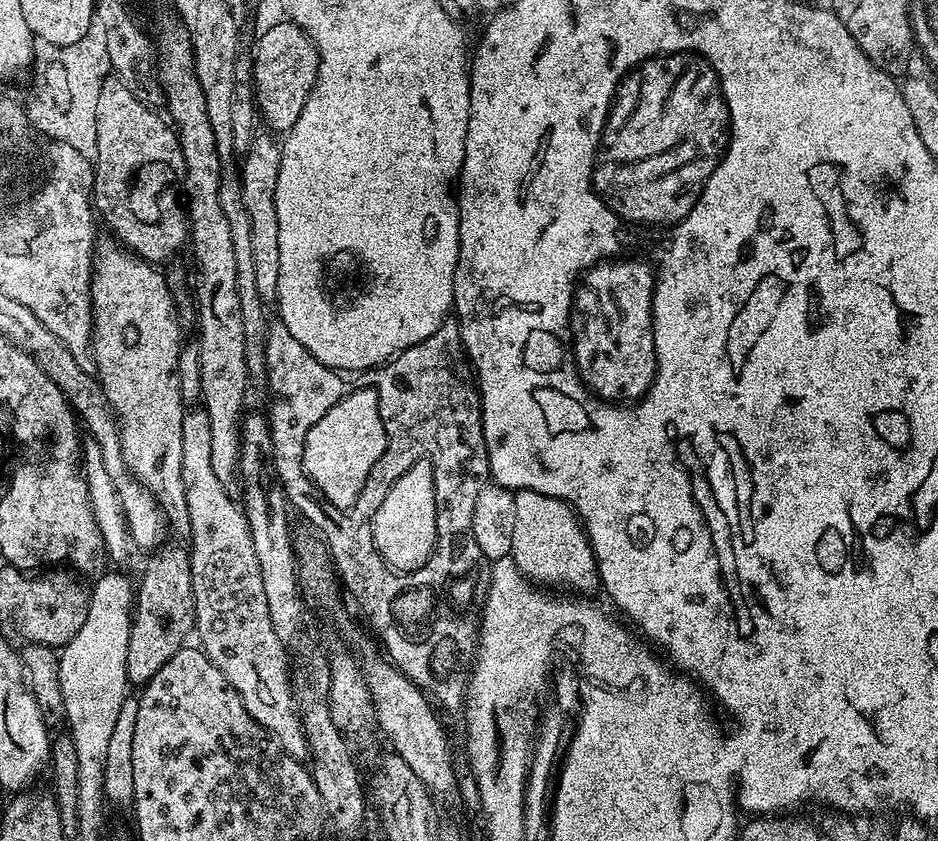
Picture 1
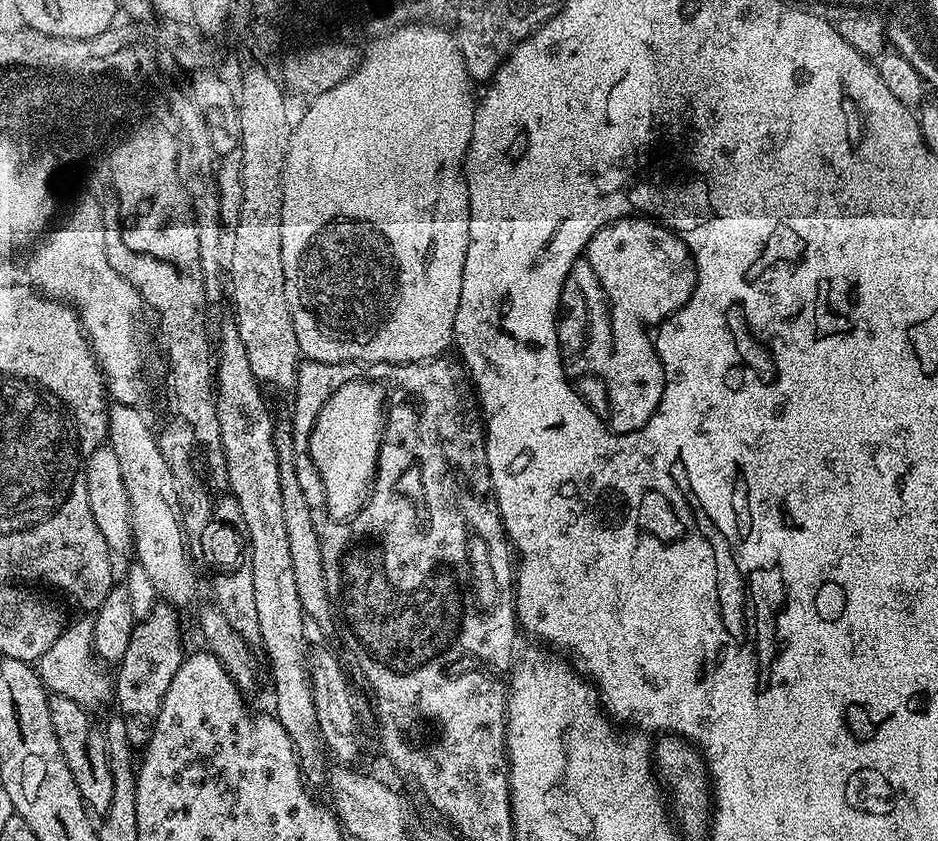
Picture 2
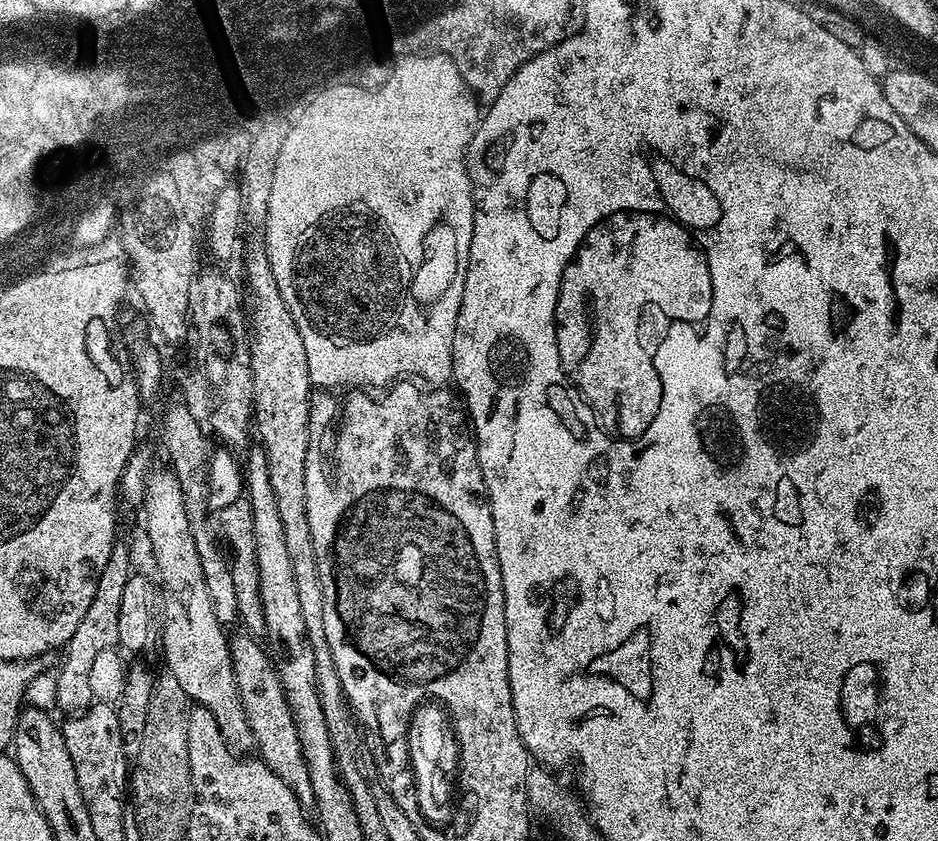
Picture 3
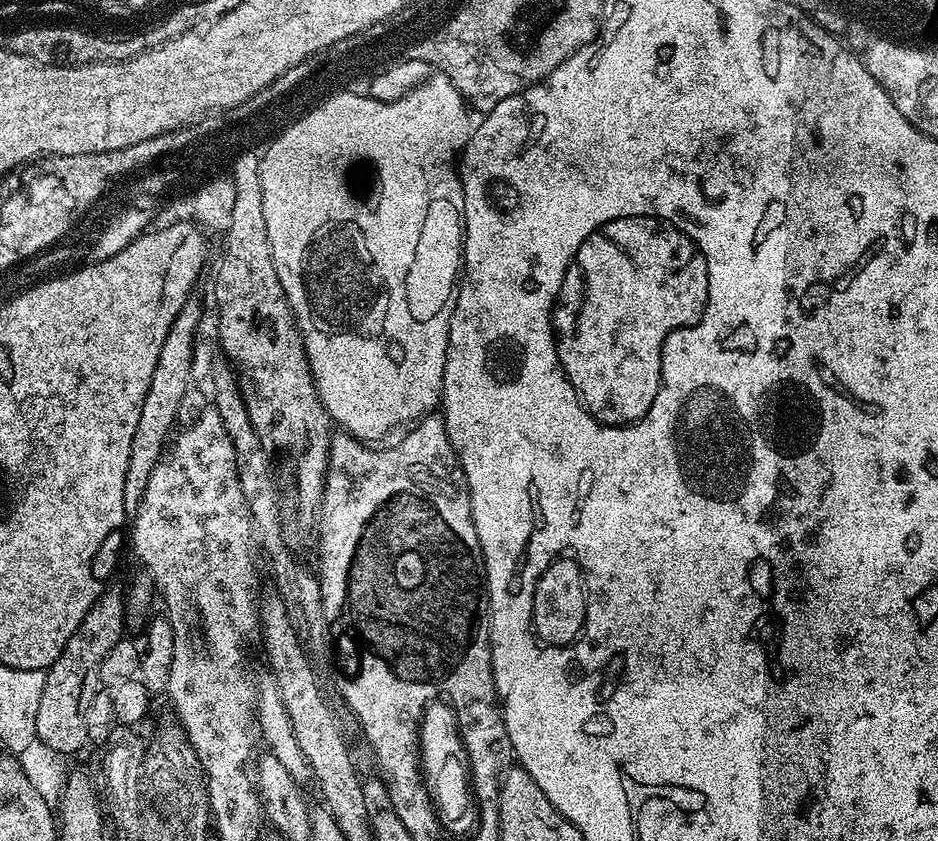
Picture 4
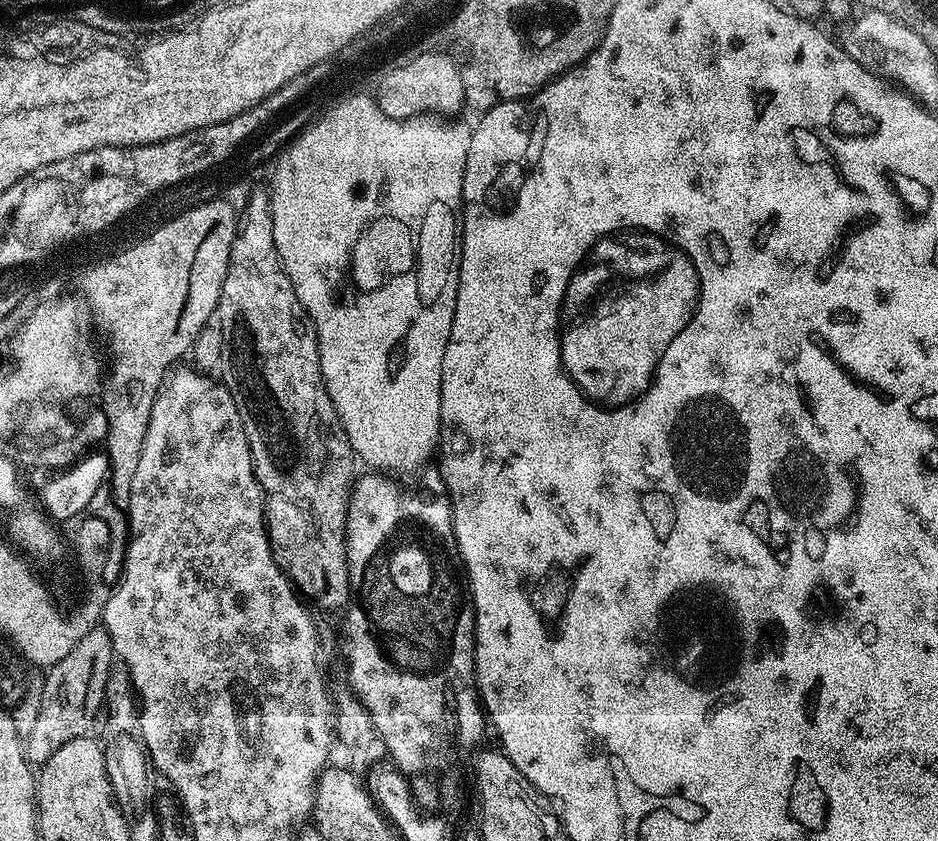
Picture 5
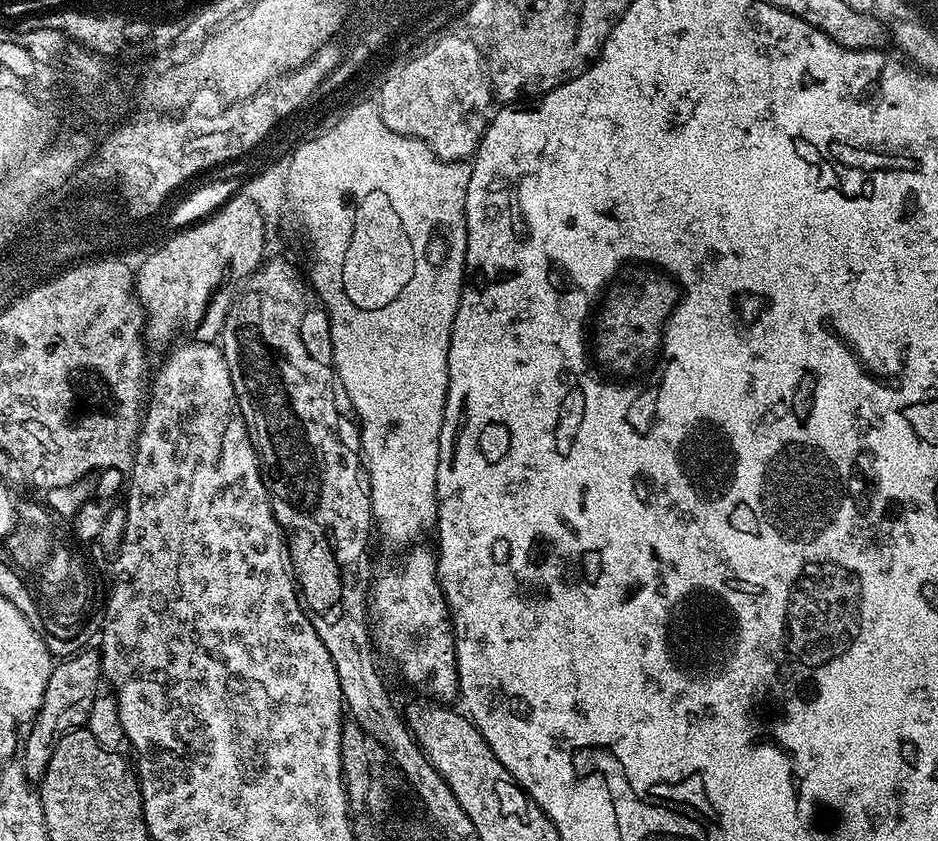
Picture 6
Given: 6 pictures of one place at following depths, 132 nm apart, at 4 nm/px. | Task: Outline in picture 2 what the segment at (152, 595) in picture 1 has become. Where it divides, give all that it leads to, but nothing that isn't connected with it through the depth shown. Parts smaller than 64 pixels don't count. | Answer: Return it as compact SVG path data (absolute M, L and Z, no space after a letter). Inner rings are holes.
M157 603L146 619L139 621L132 631L126 653L115 669L113 697L124 716L128 714L157 714L161 698L165 696L178 666L185 658L182 650L179 613L168 603Z

